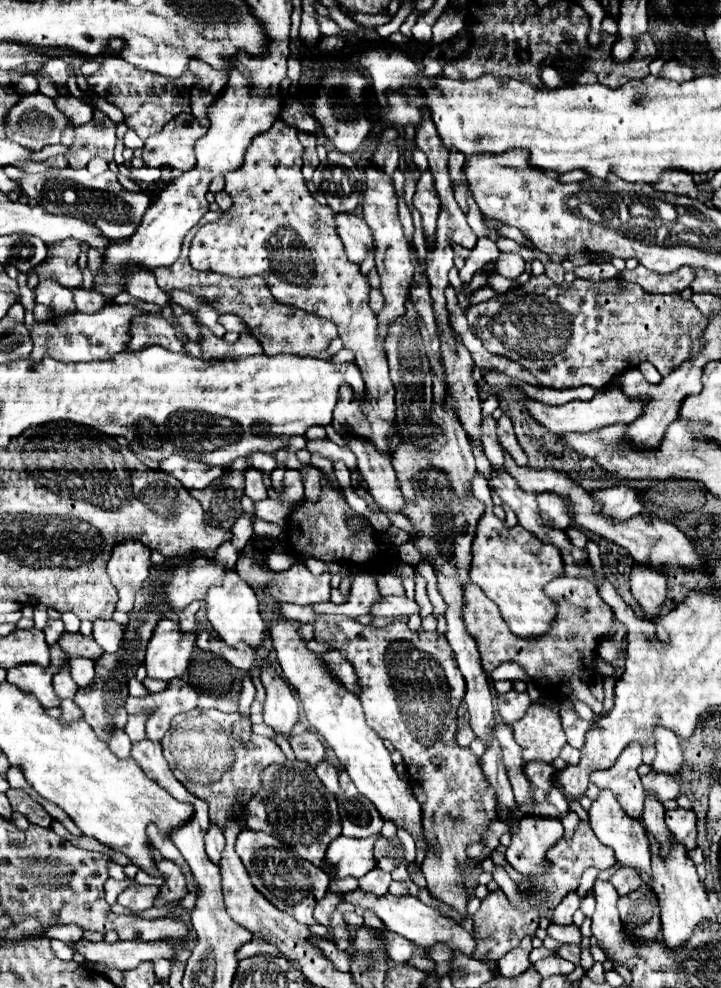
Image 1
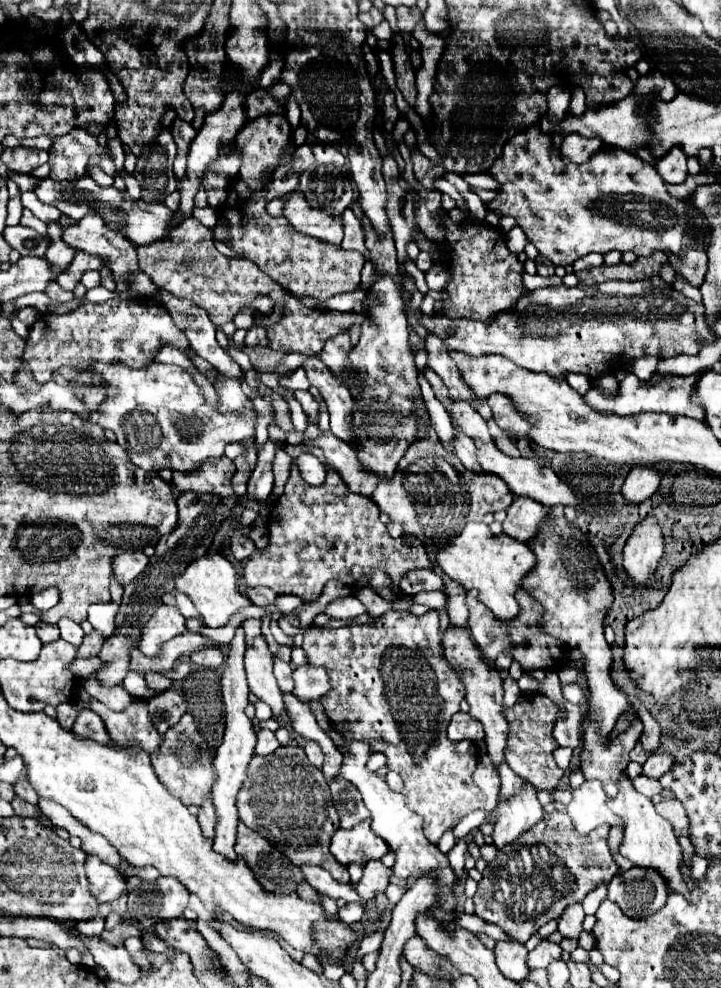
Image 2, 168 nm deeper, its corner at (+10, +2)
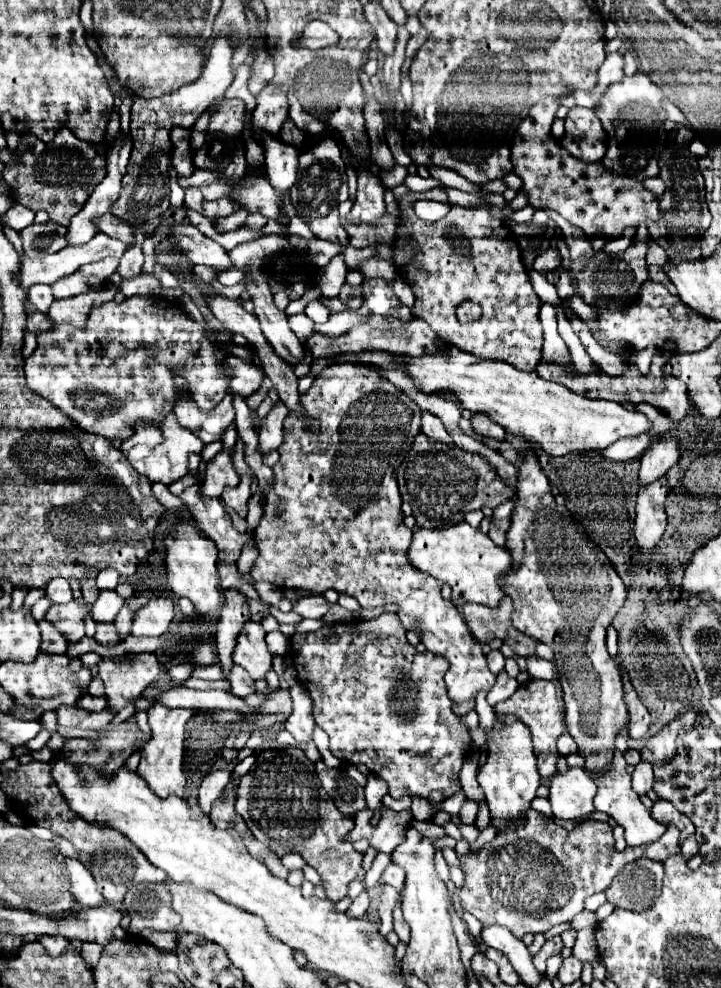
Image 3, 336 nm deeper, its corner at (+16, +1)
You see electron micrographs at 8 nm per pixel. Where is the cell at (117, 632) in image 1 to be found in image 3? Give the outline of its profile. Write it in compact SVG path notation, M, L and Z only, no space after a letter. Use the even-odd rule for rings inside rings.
M115 590L100 591L99 597L92 607L92 619L96 623L112 623L122 605L124 605L124 599L118 597Z

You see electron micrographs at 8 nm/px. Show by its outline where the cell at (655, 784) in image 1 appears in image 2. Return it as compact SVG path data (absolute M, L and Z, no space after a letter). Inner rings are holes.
M656 752L656 754L648 756L648 760L644 762L642 774L650 776L650 778L660 778L662 774L666 774L672 768L672 764L674 764L674 758L670 754Z

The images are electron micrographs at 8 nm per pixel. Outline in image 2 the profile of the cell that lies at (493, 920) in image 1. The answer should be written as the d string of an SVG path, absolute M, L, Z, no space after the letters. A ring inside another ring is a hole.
M544 814L542 822L532 826L528 834L522 834L522 842L518 840L514 846L508 846L506 852L498 852L496 860L488 862L486 870L482 872L482 880L478 882L478 892L474 896L476 916L504 928L504 932L512 936L512 940L524 944L532 934L538 932L540 926L550 920L560 920L568 904L582 902L588 892L592 892L600 884L608 884L618 874L620 866L610 854L608 832L610 826L598 826L598 830L592 830L590 834L582 836L574 830L574 824L568 814Z

